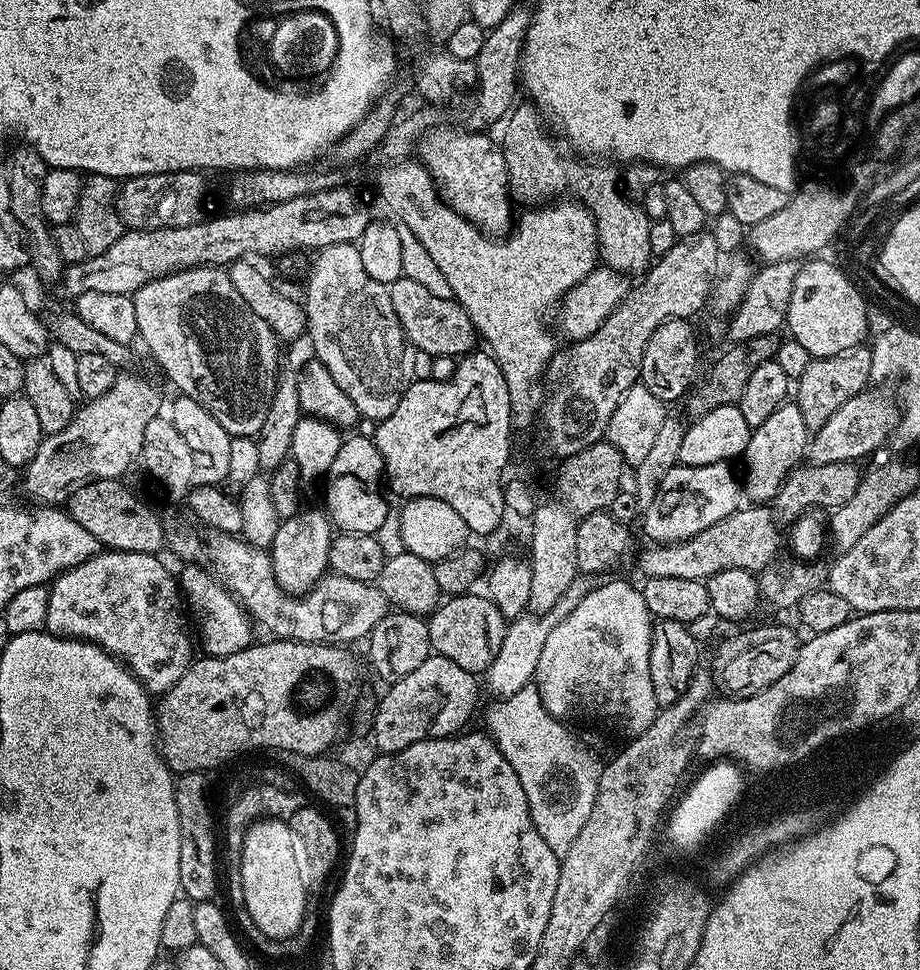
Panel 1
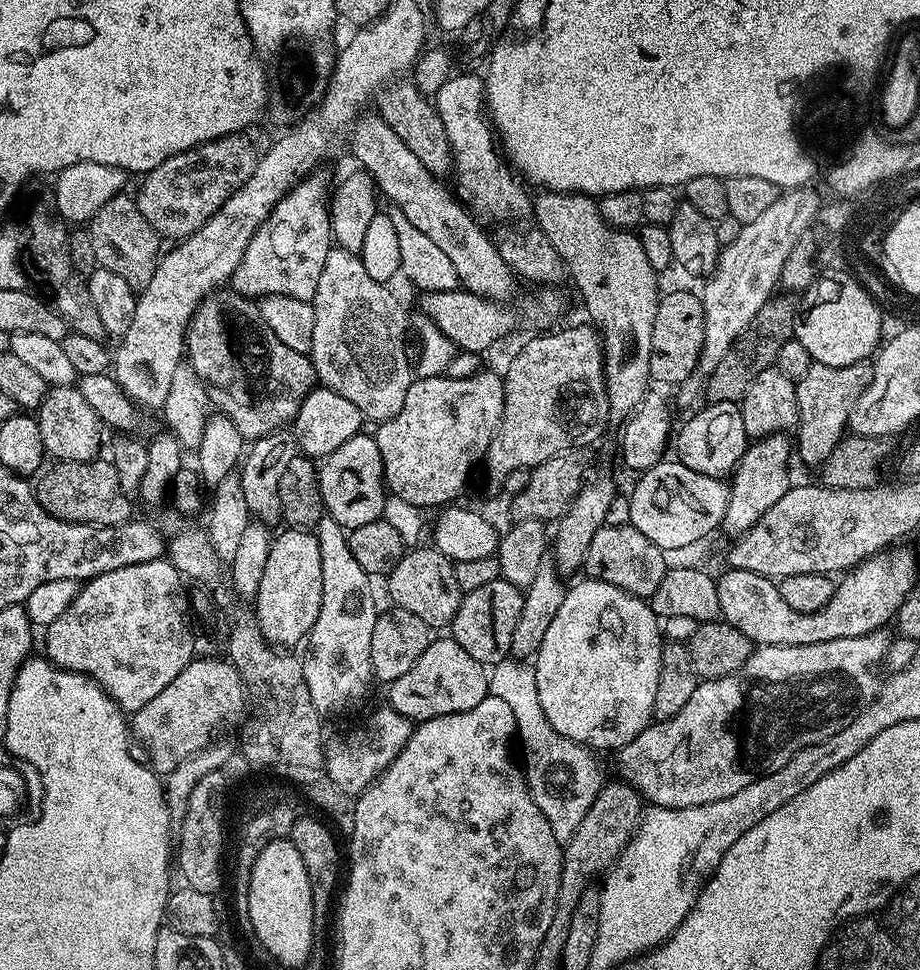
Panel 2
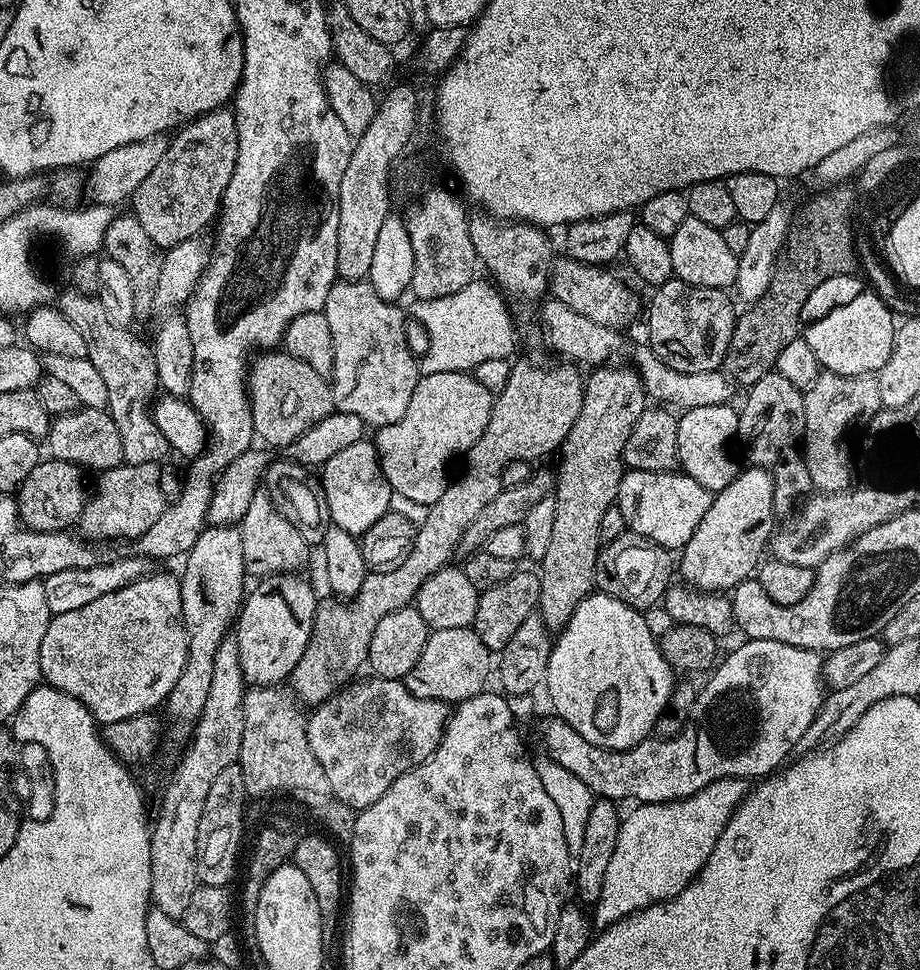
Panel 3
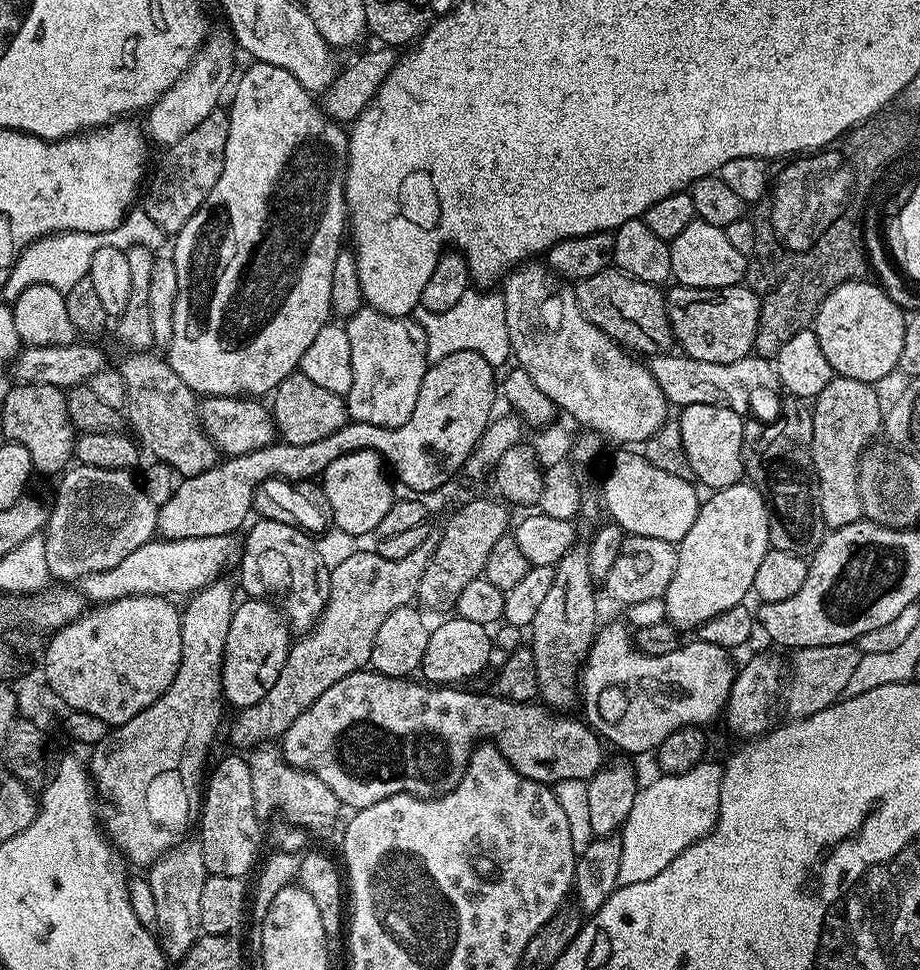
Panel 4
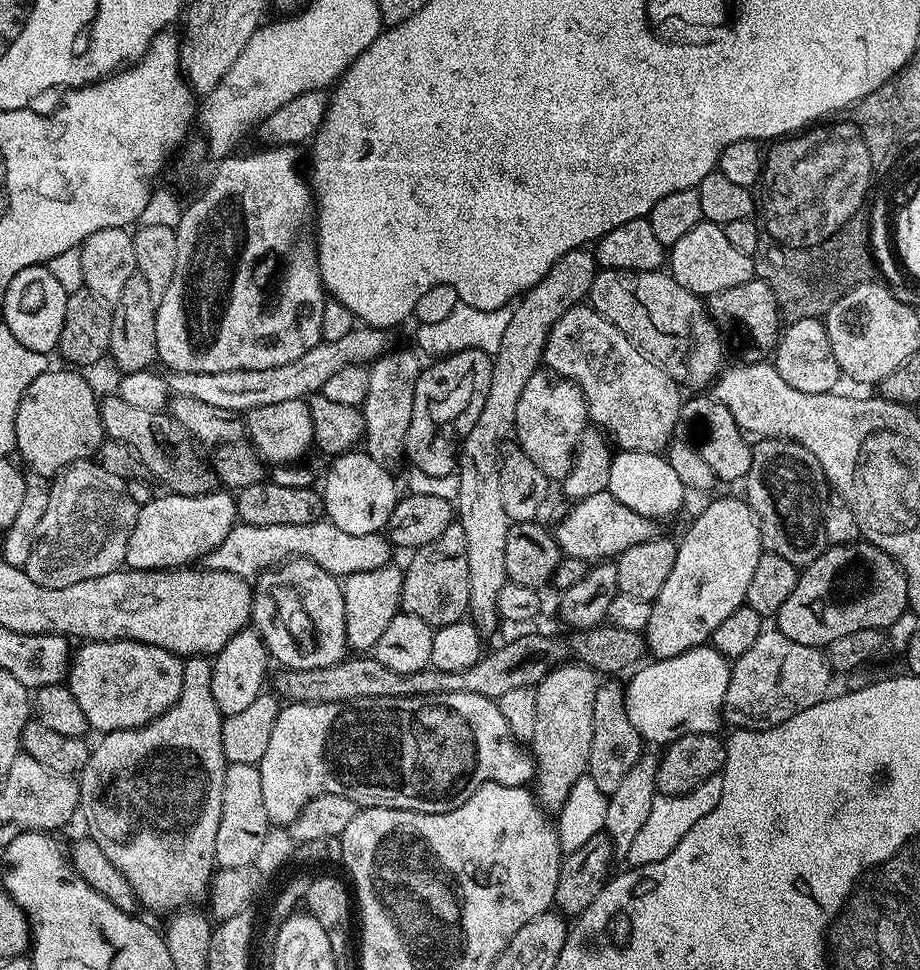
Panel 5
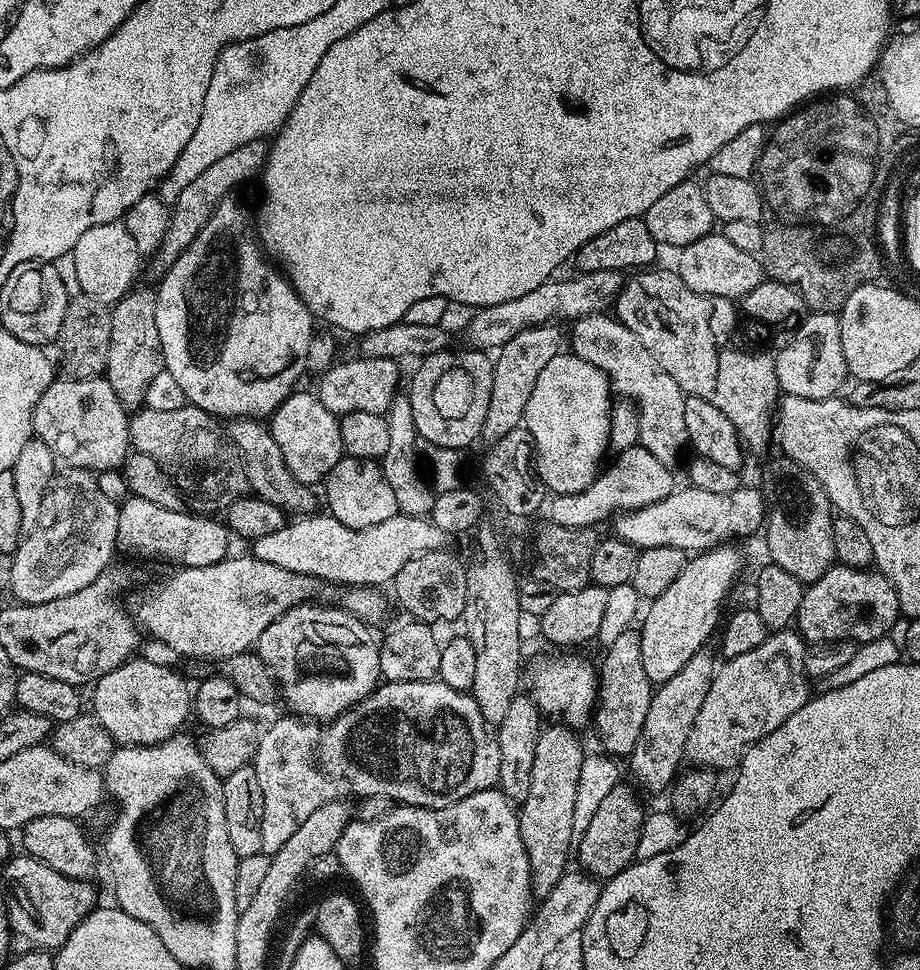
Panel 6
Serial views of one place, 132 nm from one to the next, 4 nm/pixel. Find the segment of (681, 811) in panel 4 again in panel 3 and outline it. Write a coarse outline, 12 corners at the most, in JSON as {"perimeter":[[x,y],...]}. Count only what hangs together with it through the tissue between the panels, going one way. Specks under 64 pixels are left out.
{"perimeter":[[749,785],[635,805],[592,910],[614,921],[704,869]]}

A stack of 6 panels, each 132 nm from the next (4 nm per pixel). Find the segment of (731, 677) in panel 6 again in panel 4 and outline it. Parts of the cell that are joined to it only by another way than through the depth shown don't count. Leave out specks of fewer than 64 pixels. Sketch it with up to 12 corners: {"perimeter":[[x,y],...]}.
{"perimeter":[[855,643],[793,653],[782,694],[788,718],[841,699],[861,655]]}

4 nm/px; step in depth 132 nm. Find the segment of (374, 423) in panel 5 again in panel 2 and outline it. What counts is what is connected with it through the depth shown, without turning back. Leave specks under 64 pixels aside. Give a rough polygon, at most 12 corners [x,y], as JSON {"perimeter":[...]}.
{"perimeter":[[333,247],[318,277],[317,381],[365,421],[414,379],[400,300]]}

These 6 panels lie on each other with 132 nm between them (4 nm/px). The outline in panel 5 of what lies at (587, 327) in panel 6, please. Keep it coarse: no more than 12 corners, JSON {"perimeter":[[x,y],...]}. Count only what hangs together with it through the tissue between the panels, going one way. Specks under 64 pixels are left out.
{"perimeter":[[595,308],[548,331],[578,385],[617,449],[663,453],[681,389]]}

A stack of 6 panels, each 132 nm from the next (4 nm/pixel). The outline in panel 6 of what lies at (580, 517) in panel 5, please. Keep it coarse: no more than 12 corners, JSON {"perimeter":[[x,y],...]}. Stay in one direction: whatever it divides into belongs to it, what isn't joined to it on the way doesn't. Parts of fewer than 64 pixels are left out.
{"perimeter":[[691,486],[611,521],[615,539],[686,554],[752,536],[759,487]]}

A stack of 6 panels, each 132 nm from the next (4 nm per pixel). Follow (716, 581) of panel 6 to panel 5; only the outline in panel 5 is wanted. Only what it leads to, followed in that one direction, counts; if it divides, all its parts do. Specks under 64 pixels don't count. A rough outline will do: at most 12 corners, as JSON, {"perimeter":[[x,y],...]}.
{"perimeter":[[720,496],[676,546],[648,652],[711,641],[762,554],[747,499]]}

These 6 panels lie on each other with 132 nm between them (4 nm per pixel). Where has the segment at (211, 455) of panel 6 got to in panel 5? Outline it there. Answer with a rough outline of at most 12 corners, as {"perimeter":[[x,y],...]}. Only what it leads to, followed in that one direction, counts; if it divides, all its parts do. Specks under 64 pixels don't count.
{"perimeter":[[100,400],[105,437],[135,452],[177,496],[217,491],[167,411]]}

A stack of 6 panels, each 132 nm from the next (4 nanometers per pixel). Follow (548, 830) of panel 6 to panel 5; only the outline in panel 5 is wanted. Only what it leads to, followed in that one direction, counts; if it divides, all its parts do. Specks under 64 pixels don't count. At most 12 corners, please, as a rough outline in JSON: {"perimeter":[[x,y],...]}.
{"perimeter":[[561,662],[535,687],[534,795],[559,813],[586,775],[598,674]]}

